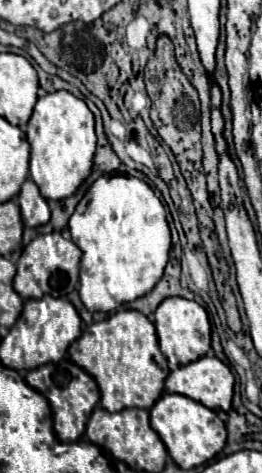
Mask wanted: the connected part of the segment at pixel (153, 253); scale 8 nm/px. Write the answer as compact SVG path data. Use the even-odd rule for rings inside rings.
M102 175L98 177L80 203L76 205L68 229L72 241L82 249L80 259L80 299L88 311L114 311L122 303L146 295L162 277L164 265L170 257L170 229L164 205L154 195L148 183L130 175Z

